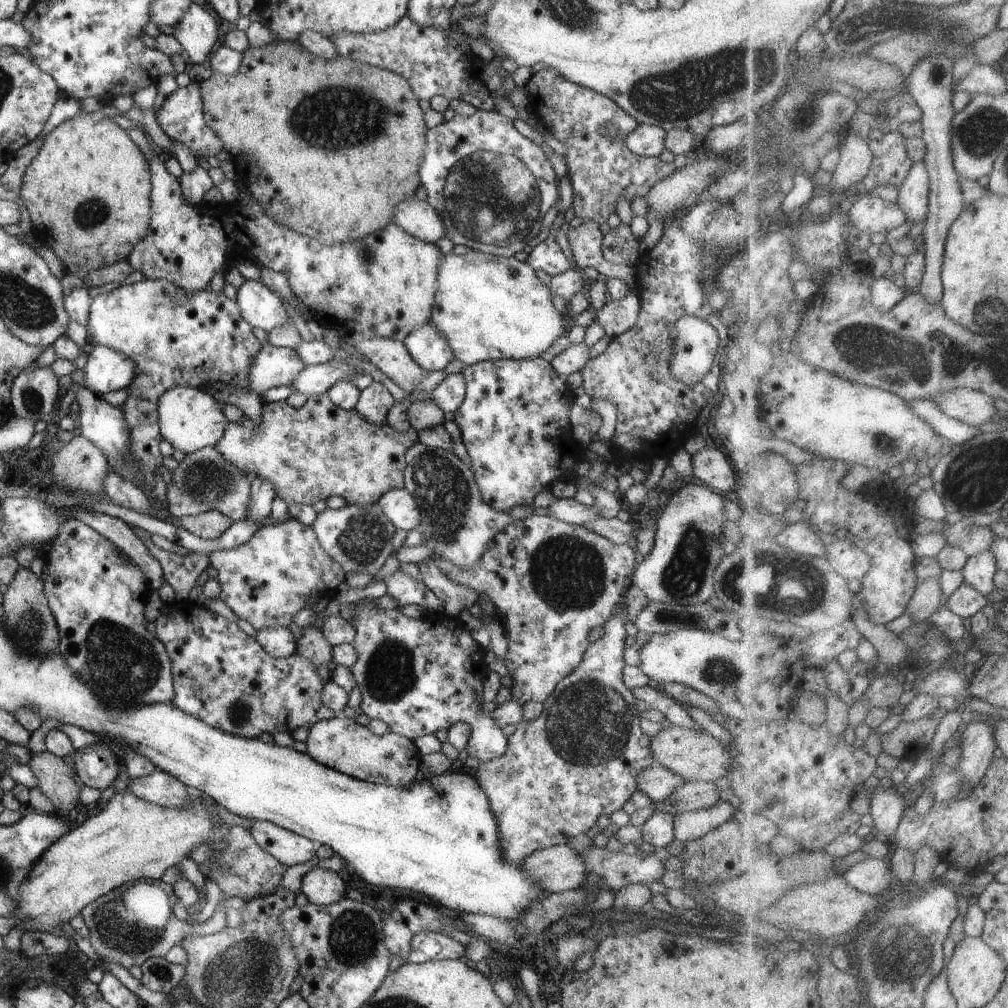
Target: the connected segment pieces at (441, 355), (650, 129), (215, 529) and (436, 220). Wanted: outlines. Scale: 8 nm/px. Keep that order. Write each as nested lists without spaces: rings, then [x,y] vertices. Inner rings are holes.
[[[430,321],[406,336],[403,343],[411,357],[430,372],[443,370],[455,357],[443,332]]]
[[[639,124],[628,136],[626,146],[637,155],[658,157],[666,146],[668,132],[661,126]]]
[[[206,511],[196,516],[180,518],[181,527],[203,539],[214,540],[222,536],[232,521],[218,511]]]
[[[417,198],[402,201],[400,206],[396,206],[393,222],[410,236],[427,243],[436,245],[440,238],[446,236],[440,213],[428,201],[419,201]]]

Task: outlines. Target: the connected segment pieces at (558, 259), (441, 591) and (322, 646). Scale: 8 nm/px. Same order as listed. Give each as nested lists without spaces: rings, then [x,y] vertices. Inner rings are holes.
[[[565,212],[559,213],[550,228],[550,235],[542,242],[534,242],[533,250],[526,261],[535,270],[544,270],[552,277],[562,274],[572,268],[570,258],[564,254],[562,248],[556,243],[559,227],[565,222]]]
[[[434,558],[425,559],[417,565],[420,568],[424,584],[444,601],[445,607],[442,611],[446,614],[458,618],[462,608],[469,608],[474,602],[477,602],[478,593],[467,586],[456,584],[444,576],[444,573],[440,572],[435,565]]]
[[[307,628],[303,629],[303,636],[296,640],[297,649],[295,654],[304,660],[309,660],[316,668],[332,666],[333,646],[324,638],[322,632]]]

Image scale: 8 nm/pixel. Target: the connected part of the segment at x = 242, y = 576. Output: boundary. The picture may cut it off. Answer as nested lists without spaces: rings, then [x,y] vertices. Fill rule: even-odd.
[[[290,518],[280,524],[270,524],[261,528],[238,548],[227,551],[214,551],[209,554],[210,564],[218,570],[217,579],[220,581],[222,592],[220,599],[234,612],[237,618],[250,622],[258,631],[274,627],[292,628],[294,616],[309,604],[308,596],[318,593],[329,595],[346,580],[347,572],[341,564],[335,562],[319,543],[314,530]]]

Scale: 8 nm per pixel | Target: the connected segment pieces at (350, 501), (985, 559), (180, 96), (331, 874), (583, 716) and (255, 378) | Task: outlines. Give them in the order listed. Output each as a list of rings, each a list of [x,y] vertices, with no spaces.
[[[322,393],[321,395],[312,395],[308,397],[306,403],[300,409],[292,407],[286,401],[275,401],[273,403],[264,403],[261,406],[262,422],[255,424],[248,419],[247,416],[242,417],[236,422],[229,422],[226,425],[226,430],[222,435],[222,438],[215,444],[215,447],[220,451],[223,458],[231,463],[234,463],[236,467],[241,468],[241,471],[250,476],[251,478],[258,475],[260,479],[268,479],[271,483],[274,483],[276,496],[279,496],[285,500],[288,506],[294,503],[298,504],[310,504],[313,505],[318,501],[326,501],[329,496],[342,496],[346,500],[348,505],[367,505],[376,504],[377,500],[392,489],[401,489],[404,484],[404,471],[406,468],[406,451],[418,443],[417,431],[410,429],[406,432],[399,433],[394,430],[390,425],[375,425],[367,420],[364,420],[354,409],[347,411],[346,409],[336,406],[328,396],[328,393]]]
[[[993,549],[977,554],[965,566],[965,582],[976,587],[982,594],[990,596],[996,590],[996,575],[999,560]]]
[[[191,82],[186,87],[178,87],[178,90],[167,96],[161,107],[154,112],[160,128],[168,138],[189,147],[198,165],[200,158],[214,157],[224,149],[222,139],[206,124],[199,83]]]
[[[320,865],[306,872],[301,880],[299,892],[305,894],[310,903],[329,905],[342,900],[347,891],[344,880],[337,872]]]
[[[624,586],[622,590],[623,602],[615,609],[613,617],[602,625],[606,631],[604,637],[588,646],[584,653],[583,661],[566,678],[558,682],[554,692],[543,702],[544,710],[542,714],[533,721],[522,720],[516,726],[517,729],[514,734],[508,737],[507,751],[501,757],[482,762],[480,767],[477,768],[475,779],[480,783],[481,789],[488,797],[490,808],[497,820],[499,847],[503,851],[503,856],[508,861],[522,861],[531,852],[554,845],[566,845],[568,840],[573,836],[578,836],[582,832],[587,833],[595,825],[596,820],[600,816],[609,817],[616,810],[622,809],[622,806],[630,800],[630,796],[637,790],[636,775],[638,772],[654,764],[654,760],[651,757],[651,750],[649,749],[650,737],[640,729],[640,719],[643,714],[636,709],[636,704],[630,700],[630,689],[625,685],[625,680],[623,679],[623,670],[625,667],[623,652],[626,649],[624,641],[627,636],[625,623],[628,621],[626,619],[627,605],[625,603],[625,596],[628,587]]]
[[[266,342],[250,367],[249,388],[260,395],[269,388],[291,385],[305,366],[305,362],[293,348]]]

